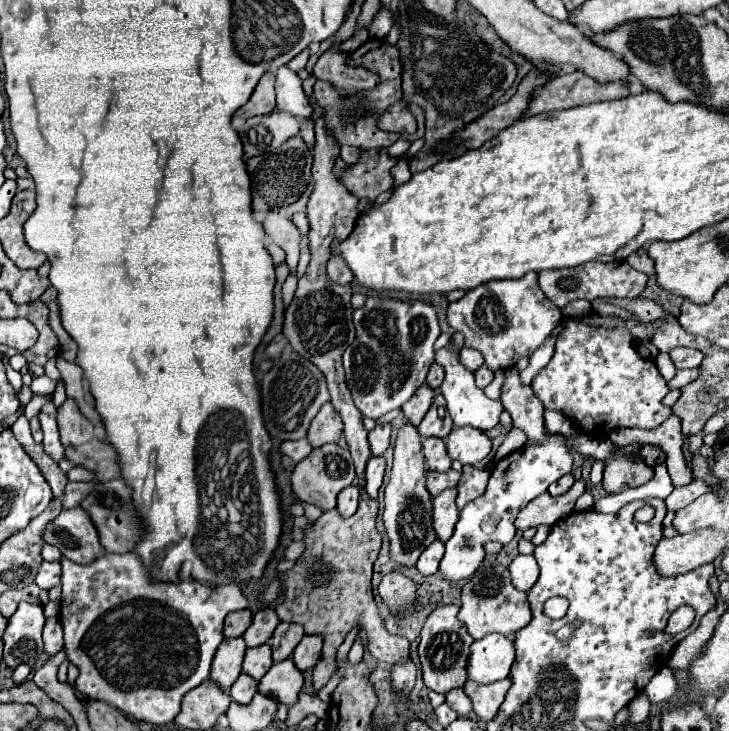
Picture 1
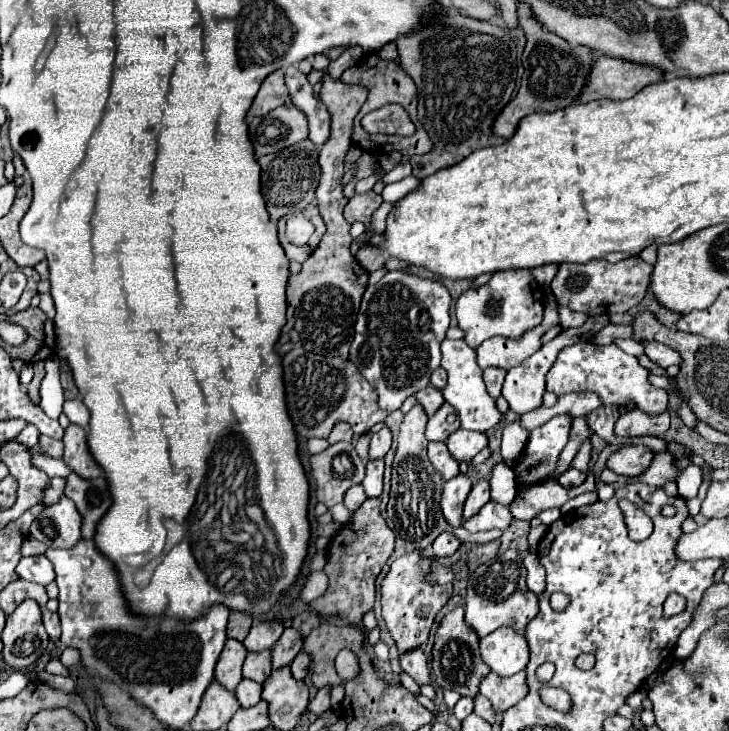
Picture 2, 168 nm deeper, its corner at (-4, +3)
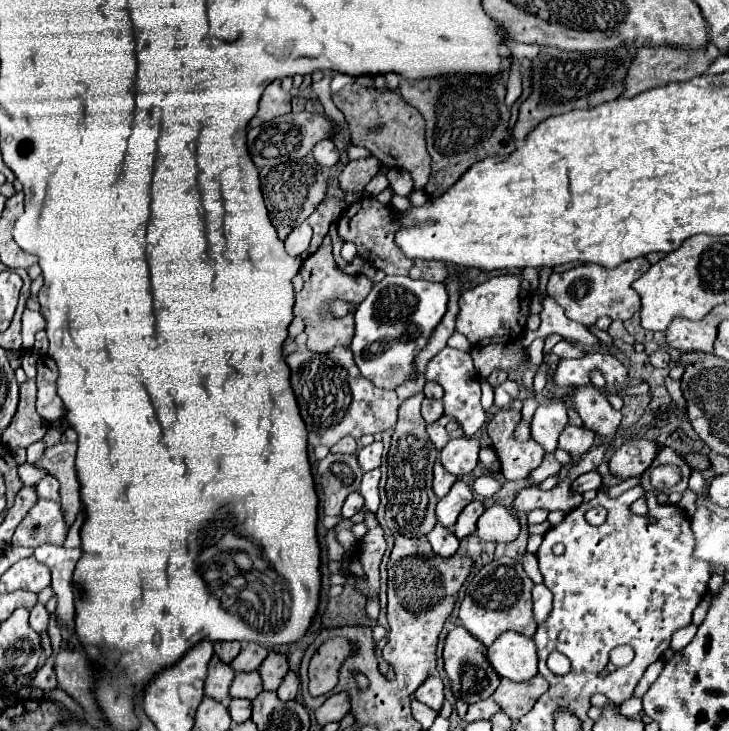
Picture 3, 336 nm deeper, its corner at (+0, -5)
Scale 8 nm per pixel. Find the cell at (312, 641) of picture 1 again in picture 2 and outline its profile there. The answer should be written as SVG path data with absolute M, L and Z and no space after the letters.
M298 653L298 657L290 663L290 671L292 671L292 677L294 679L304 679L306 673L308 673L308 667L310 667L310 655L308 653Z

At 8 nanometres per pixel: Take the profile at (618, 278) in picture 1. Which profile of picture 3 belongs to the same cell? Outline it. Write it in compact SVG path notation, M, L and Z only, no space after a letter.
M636 257L630 261L624 261L622 265L614 269L604 269L600 265L578 265L564 273L552 273L550 281L546 285L546 293L564 307L566 317L572 321L578 321L586 327L592 327L600 317L630 319L640 309L640 295L632 289L632 283L640 279L648 271L650 263L646 257Z

